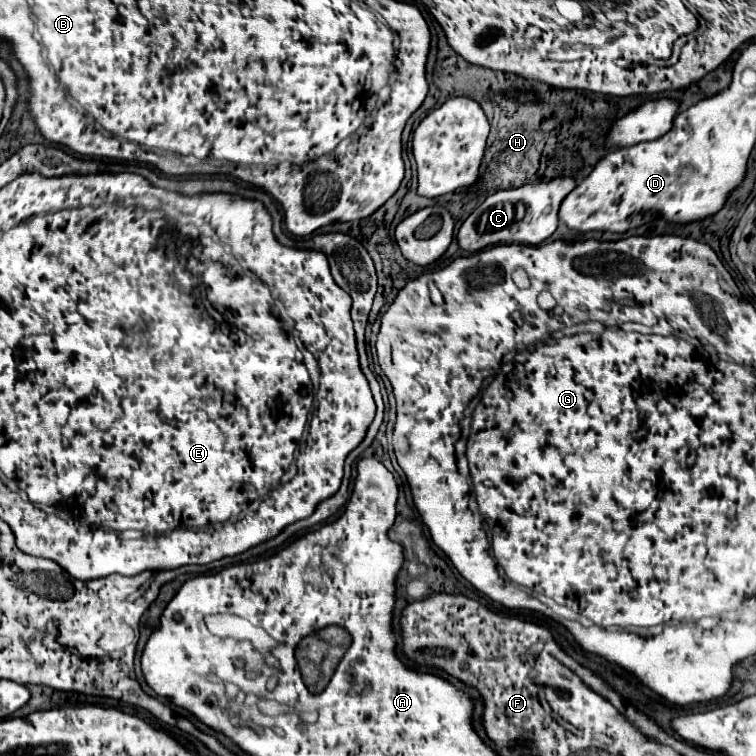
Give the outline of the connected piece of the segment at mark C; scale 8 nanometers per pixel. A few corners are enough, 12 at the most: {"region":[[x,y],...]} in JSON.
{"region":[[575,179],[489,195],[459,227],[465,251],[539,245]]}

